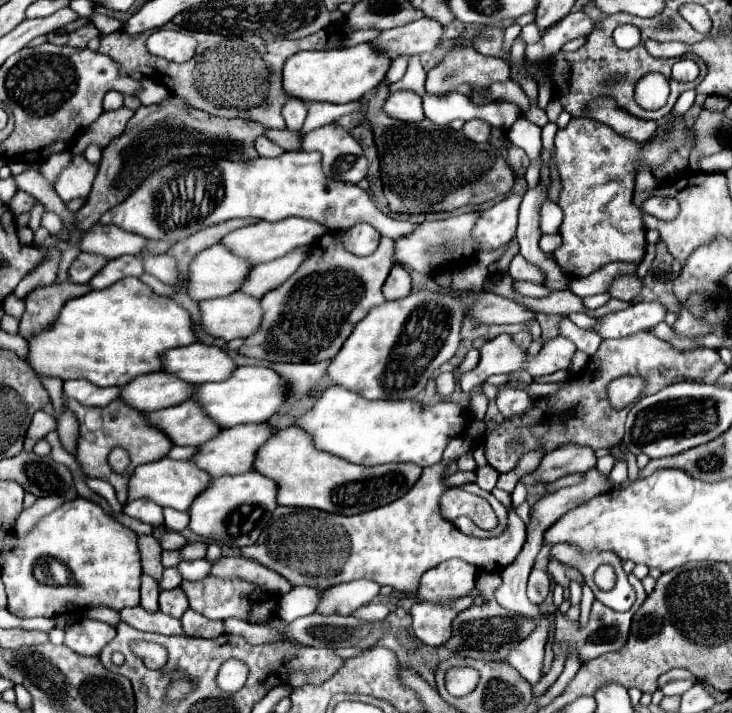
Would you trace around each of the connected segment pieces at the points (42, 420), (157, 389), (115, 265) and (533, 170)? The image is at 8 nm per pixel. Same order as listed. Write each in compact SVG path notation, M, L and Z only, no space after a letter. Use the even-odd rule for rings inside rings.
M38 411L32 419L32 425L26 433L26 441L24 441L24 449L26 451L32 451L32 447L36 445L36 441L44 439L50 431L56 429L56 419L44 411Z
M148 373L140 375L134 381L130 381L126 387L122 387L122 399L132 405L138 411L160 411L170 405L178 405L188 401L194 395L196 385L166 373Z
M124 255L124 257L112 259L106 265L106 269L102 269L102 273L98 273L98 277L94 277L90 281L90 285L92 285L92 289L104 289L124 277L130 277L130 275L140 277L142 273L144 273L142 257L140 255Z
M540 155L535 162L532 162L529 165L524 176L529 189L534 188L538 184L539 177L540 177L540 169L541 169L542 164L543 164L543 160Z

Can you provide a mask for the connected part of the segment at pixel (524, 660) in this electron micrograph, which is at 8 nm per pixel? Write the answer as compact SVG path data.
M542 615L538 629L506 657L508 665L514 665L522 673L526 681L536 685L542 679L542 661L544 661L544 645L548 641L548 631L550 631L550 617Z

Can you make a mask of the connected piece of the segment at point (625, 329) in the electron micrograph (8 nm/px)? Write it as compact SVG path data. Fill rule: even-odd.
M660 301L634 303L624 311L602 317L598 327L594 327L594 331L600 333L604 339L616 339L638 331L650 331L660 321L664 321L666 311L668 311L666 305L662 305Z

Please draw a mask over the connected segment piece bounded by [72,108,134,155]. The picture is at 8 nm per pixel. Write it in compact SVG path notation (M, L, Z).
M120 108L117 110L104 111L90 125L90 129L86 129L86 133L76 141L76 145L72 147L74 155L82 155L84 149L92 143L106 147L112 139L116 139L126 128L128 121L134 115L134 111L128 108Z

